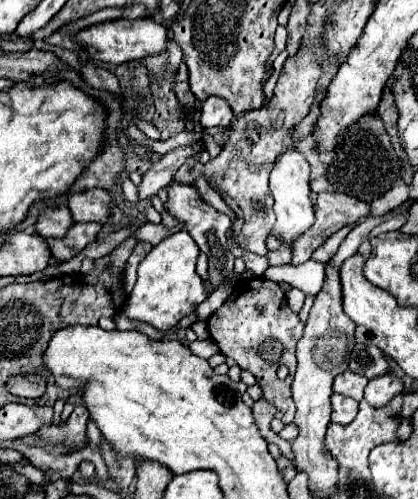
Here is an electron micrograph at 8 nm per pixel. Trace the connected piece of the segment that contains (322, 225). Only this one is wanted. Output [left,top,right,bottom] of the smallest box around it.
[291,192,369,264]

